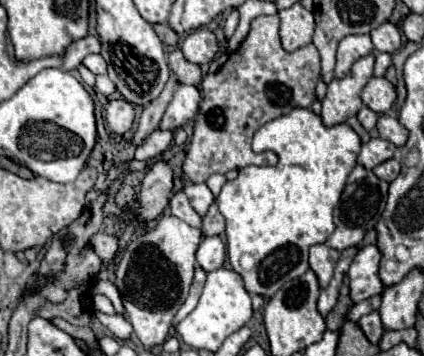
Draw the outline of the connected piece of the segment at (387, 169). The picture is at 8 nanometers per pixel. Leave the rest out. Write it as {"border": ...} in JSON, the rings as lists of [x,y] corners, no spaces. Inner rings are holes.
{"border":[[[388,159],[388,161],[384,161],[384,163],[380,163],[380,165],[376,165],[374,169],[372,169],[372,173],[376,175],[376,177],[380,177],[380,179],[384,179],[384,181],[394,181],[396,177],[398,177],[398,173],[400,173],[400,163],[396,161],[396,159]]]}

